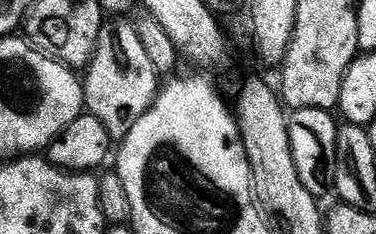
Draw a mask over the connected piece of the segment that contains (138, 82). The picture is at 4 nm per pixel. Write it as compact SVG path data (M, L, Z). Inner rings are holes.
M131 23L103 27L94 57L84 72L84 108L100 121L110 137L120 142L144 118L160 91L158 83L158 71L144 54L137 27Z

